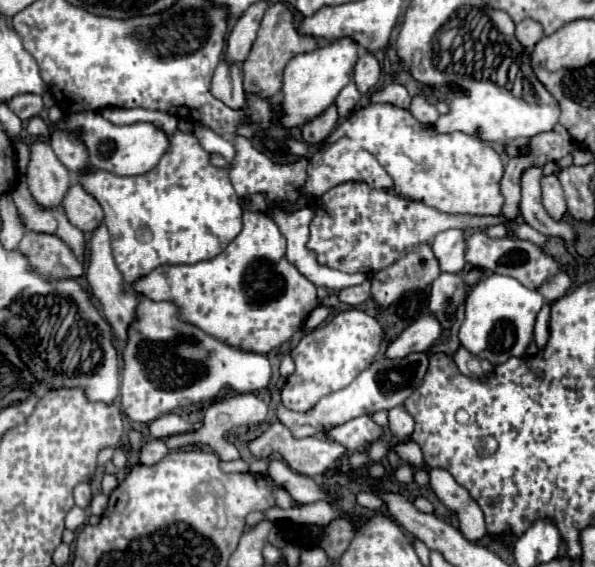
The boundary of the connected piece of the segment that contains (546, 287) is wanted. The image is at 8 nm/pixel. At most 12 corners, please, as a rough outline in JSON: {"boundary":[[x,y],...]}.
{"boundary":[[560,272],[538,288],[548,302],[566,294],[570,278]]}

